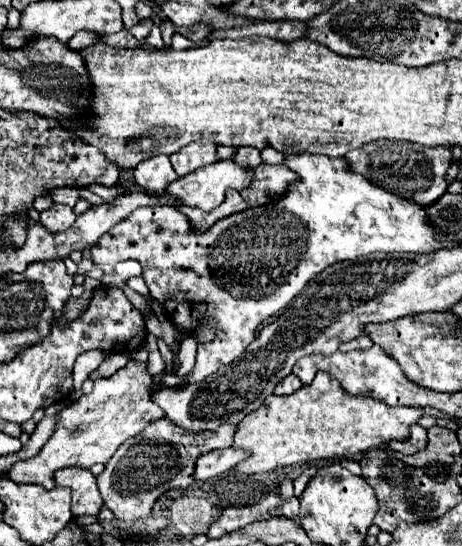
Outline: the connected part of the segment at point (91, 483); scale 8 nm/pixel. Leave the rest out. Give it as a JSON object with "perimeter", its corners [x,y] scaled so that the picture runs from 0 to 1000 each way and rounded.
{"perimeter":[[[134,857],[119,864],[119,886],[136,886],[154,894],[154,938],[156,941],[197,941],[206,945],[223,916],[210,901],[206,872],[197,861],[184,857]]]}

